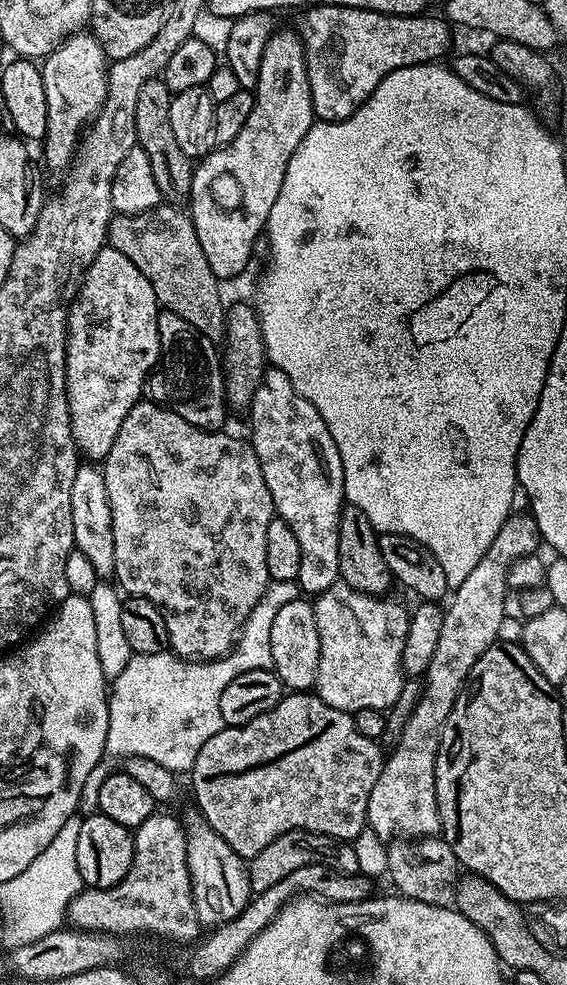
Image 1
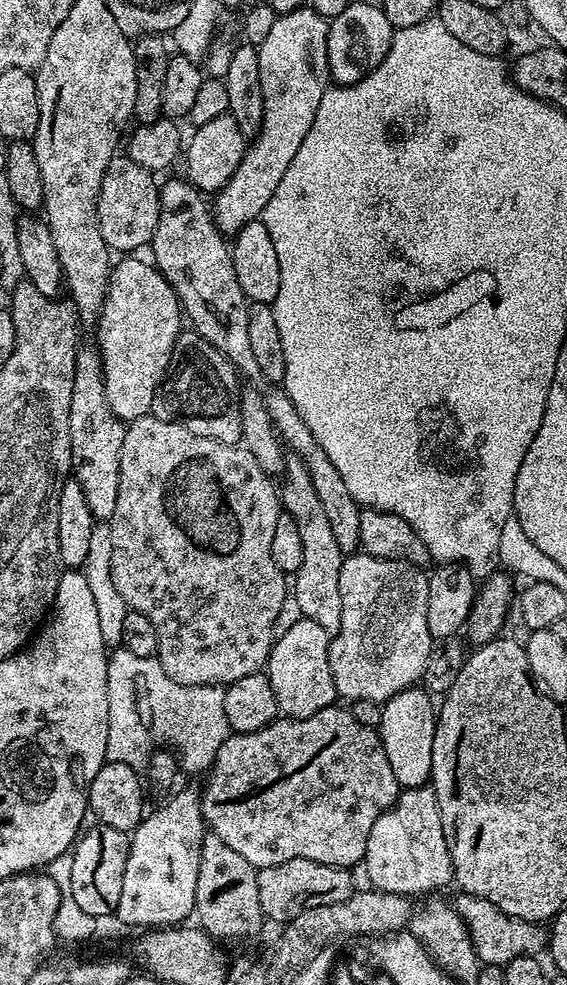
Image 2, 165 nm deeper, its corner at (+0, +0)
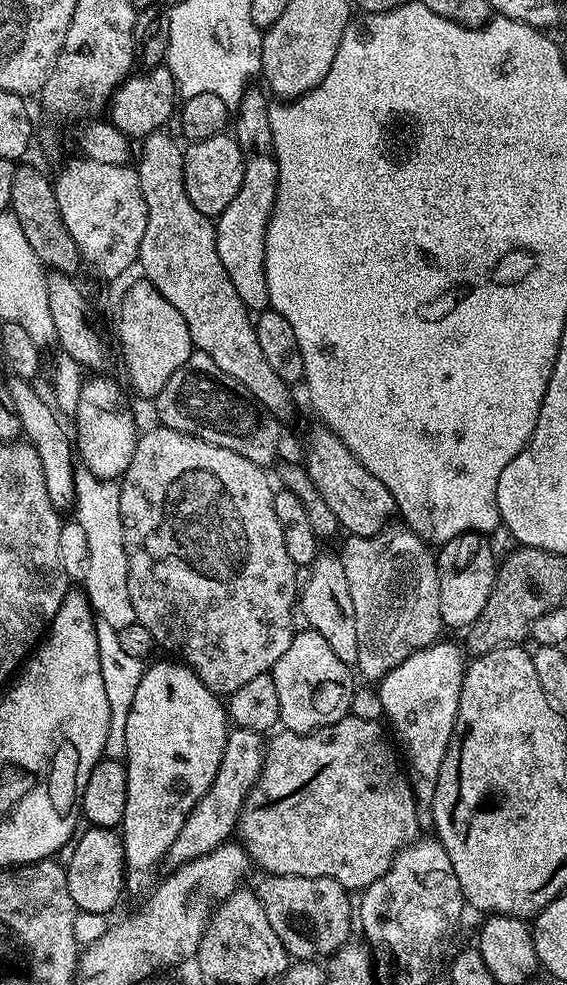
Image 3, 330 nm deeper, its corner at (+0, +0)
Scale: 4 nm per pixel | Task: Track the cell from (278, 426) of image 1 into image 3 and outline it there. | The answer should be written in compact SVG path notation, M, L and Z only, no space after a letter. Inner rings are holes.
M327 550L321 551L307 569L308 581L298 592L298 610L306 616L311 631L322 634L337 658L346 665L355 665L358 658L358 630L354 622L354 602L350 599L350 582L346 582L344 561Z

